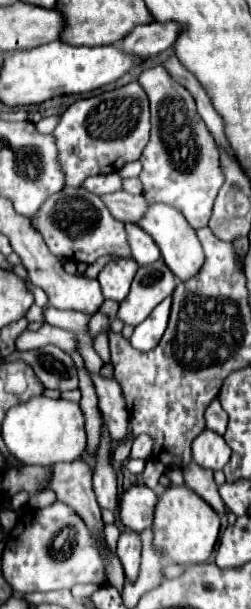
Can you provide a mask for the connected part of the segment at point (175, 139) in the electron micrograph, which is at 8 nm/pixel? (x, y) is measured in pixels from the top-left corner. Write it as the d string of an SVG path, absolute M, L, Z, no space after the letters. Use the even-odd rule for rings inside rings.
M162 66L144 70L138 76L138 84L148 94L152 112L150 142L140 156L140 182L144 186L144 198L152 204L162 202L174 206L188 220L188 224L198 230L208 224L214 198L224 184L214 138L200 120L190 92L176 84Z

